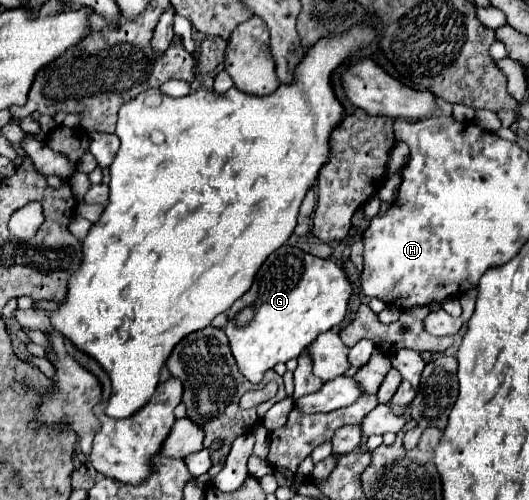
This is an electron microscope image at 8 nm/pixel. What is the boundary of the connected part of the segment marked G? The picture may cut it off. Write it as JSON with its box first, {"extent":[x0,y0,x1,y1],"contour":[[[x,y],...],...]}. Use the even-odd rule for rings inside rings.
{"extent":[225,245,353,383],"contour":[[[283,245],[257,271],[253,287],[227,311],[225,333],[241,373],[251,383],[261,383],[263,373],[275,363],[299,357],[321,333],[341,325],[353,283],[347,271],[331,259],[321,259],[299,247]]]}

